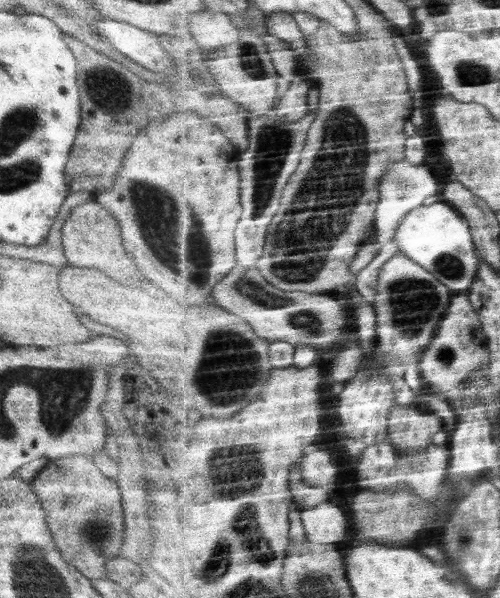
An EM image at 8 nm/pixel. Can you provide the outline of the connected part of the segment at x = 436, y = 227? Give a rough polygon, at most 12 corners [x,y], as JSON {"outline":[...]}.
{"outline":[[449,201],[413,210],[393,243],[454,293],[481,257],[472,225]]}

